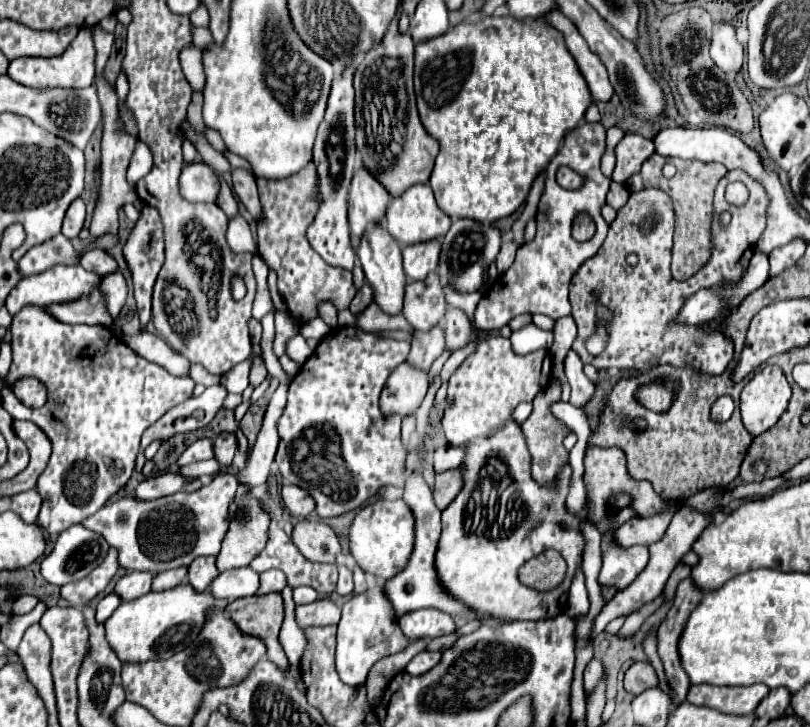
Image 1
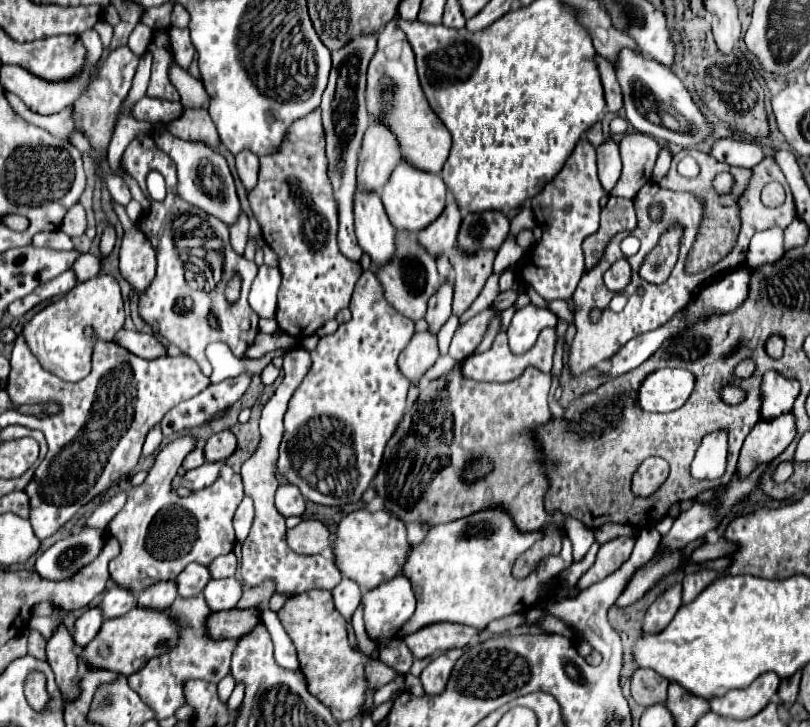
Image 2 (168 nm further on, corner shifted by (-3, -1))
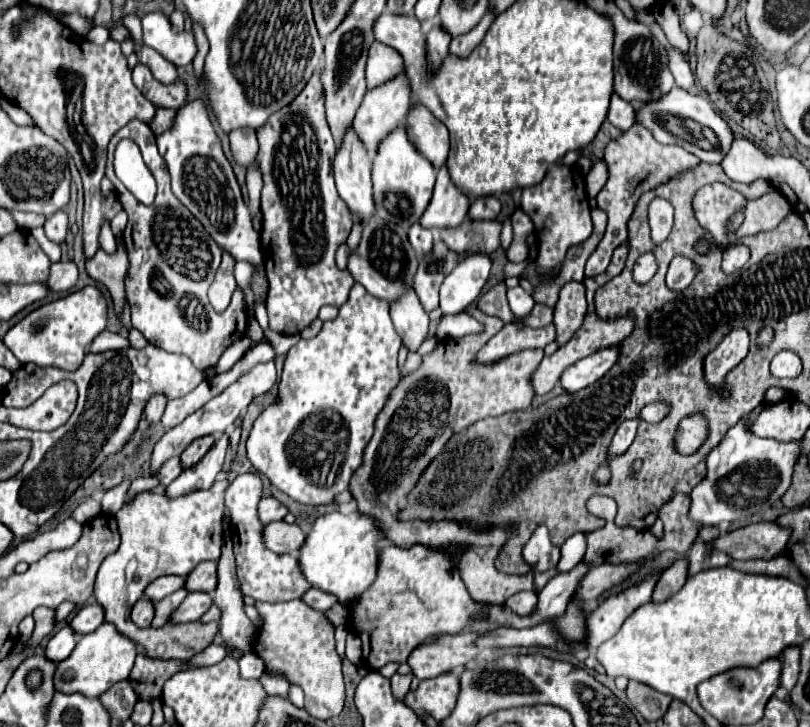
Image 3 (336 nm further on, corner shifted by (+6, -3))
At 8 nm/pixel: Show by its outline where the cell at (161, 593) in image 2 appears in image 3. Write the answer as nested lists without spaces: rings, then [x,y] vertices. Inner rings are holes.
[[[140,598],[132,608],[132,622],[140,628],[148,628],[154,618],[154,604],[146,598]]]

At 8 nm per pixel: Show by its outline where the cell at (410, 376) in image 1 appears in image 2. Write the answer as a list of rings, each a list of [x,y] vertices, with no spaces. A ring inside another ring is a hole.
[[[419,332],[411,338],[405,352],[401,352],[397,366],[411,384],[421,384],[425,372],[435,364],[437,358],[439,358],[437,338],[431,336],[429,332]]]

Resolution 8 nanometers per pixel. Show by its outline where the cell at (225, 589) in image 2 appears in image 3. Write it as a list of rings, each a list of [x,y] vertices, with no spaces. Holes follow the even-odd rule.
[[[190,592],[190,594],[186,596],[186,600],[180,604],[180,608],[176,608],[176,612],[172,612],[172,622],[174,622],[174,624],[196,622],[196,620],[200,620],[200,616],[202,616],[210,606],[212,606],[210,594]]]

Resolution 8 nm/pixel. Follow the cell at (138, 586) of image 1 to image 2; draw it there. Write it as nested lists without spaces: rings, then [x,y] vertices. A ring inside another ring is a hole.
[[[123,586],[111,588],[101,602],[103,618],[123,616],[123,614],[127,614],[127,610],[133,610],[135,606],[137,606],[137,596],[131,590],[125,590]]]

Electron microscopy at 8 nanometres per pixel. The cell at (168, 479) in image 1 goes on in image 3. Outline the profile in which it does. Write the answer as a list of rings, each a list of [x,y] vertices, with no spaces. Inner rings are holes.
[[[224,432],[198,464],[194,464],[186,472],[182,472],[167,486],[165,495],[175,498],[196,490],[208,490],[214,484],[218,472],[224,468],[228,440],[230,440],[230,436],[228,436],[228,432]]]

